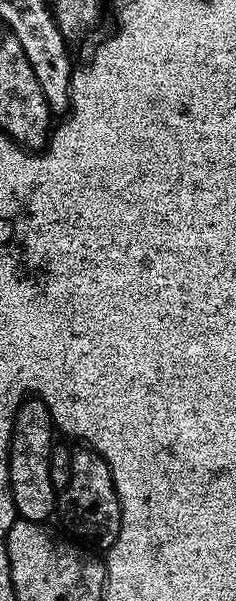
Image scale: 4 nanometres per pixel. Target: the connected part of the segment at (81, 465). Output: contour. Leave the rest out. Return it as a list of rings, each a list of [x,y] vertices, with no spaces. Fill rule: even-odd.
[[[79,447],[71,456],[71,473],[67,486],[60,490],[56,498],[57,517],[84,542],[91,542],[101,549],[108,549],[120,533],[120,499],[112,481],[112,472],[108,463],[99,453],[90,447]]]

